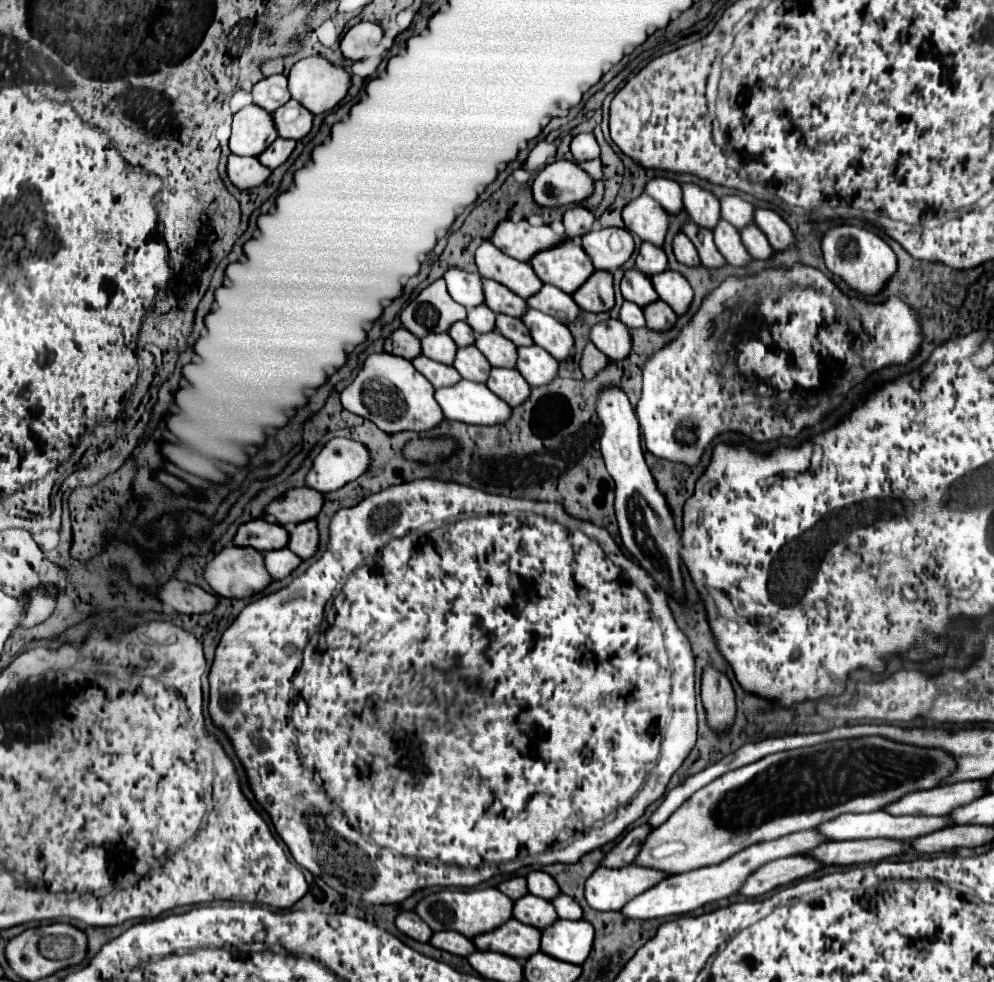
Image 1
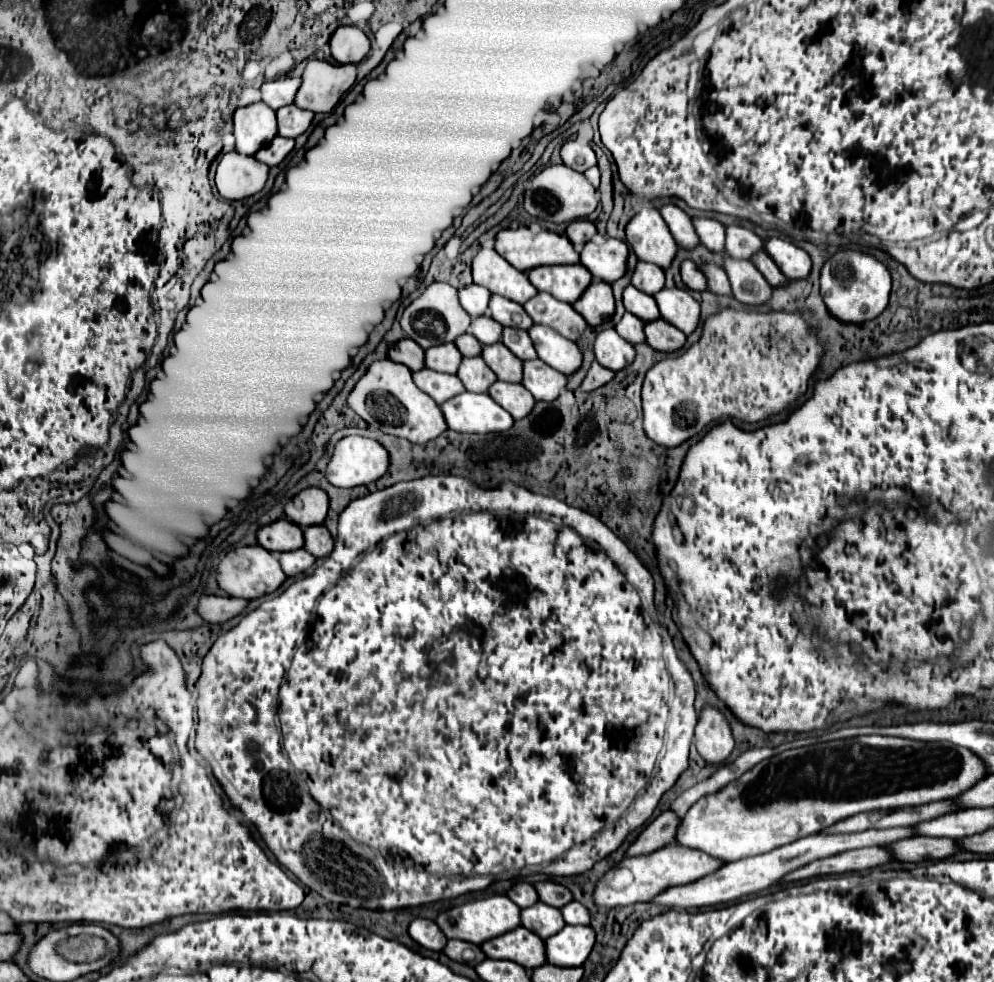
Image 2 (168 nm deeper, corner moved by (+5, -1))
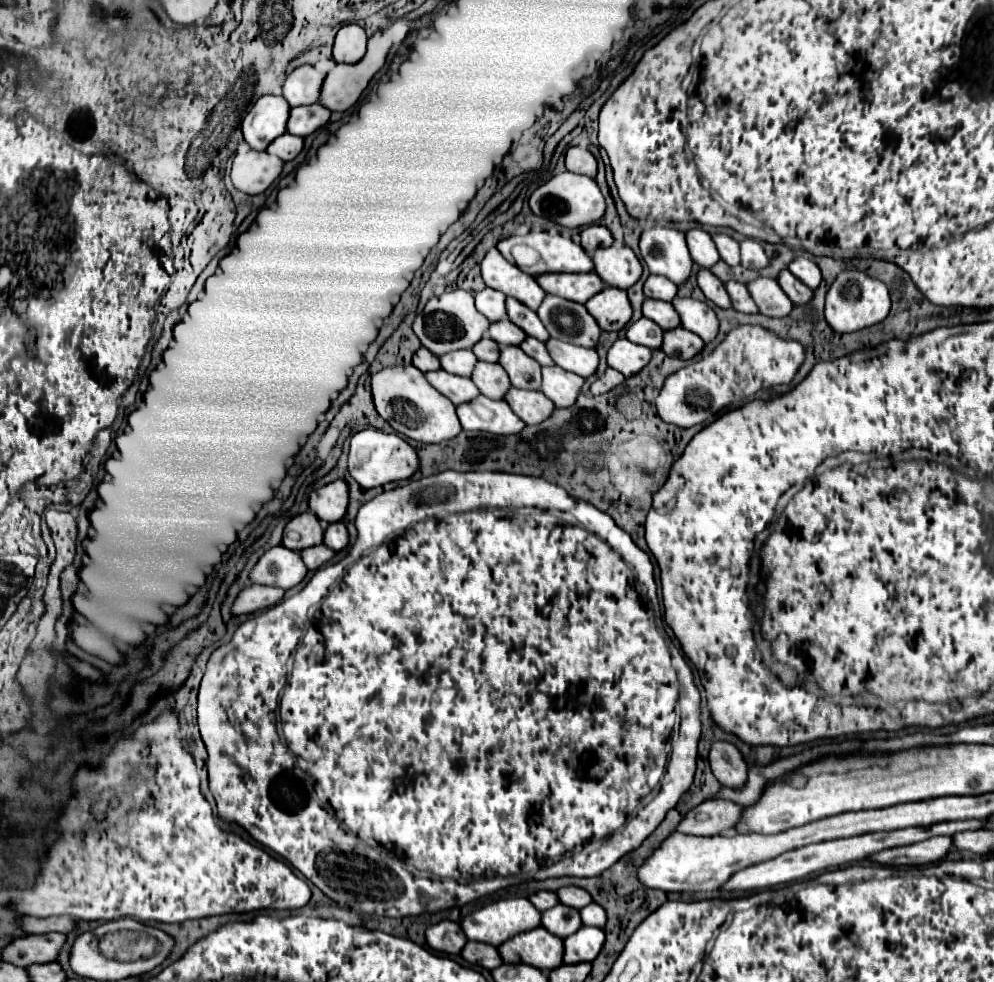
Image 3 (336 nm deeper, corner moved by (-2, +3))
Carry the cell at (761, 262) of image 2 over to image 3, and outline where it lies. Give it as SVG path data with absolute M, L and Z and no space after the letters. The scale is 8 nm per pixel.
M782 269L778 275L778 283L782 291L796 303L796 301L810 301L812 299L812 289L806 287L800 279L796 279L788 269Z

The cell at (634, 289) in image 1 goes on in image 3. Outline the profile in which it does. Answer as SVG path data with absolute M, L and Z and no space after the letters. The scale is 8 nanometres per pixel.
M644 299L642 303L642 313L644 317L656 321L664 331L666 329L674 329L680 325L680 317L678 313L672 309L670 303L666 301L658 301L658 299Z

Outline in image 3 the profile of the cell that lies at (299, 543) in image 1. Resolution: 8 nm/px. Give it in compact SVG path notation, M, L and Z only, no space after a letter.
M330 523L324 531L324 545L334 549L334 551L340 551L348 545L348 531L344 527L344 523Z

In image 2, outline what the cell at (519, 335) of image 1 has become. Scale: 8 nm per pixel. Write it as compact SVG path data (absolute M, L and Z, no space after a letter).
M503 329L503 345L513 353L517 355L521 361L529 361L529 359L537 359L537 353L533 349L533 343L527 335L527 331L521 331L521 329Z

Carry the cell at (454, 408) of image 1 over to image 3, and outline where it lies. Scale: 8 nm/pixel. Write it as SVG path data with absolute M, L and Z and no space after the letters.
M478 395L476 399L456 407L462 429L466 431L488 431L494 435L520 433L524 421L510 409L504 399L488 399Z

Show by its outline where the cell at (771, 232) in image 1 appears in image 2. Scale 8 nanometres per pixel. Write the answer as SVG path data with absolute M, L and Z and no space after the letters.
M771 237L765 243L765 251L777 263L777 267L781 269L781 273L787 279L793 277L795 281L801 281L801 279L805 279L811 273L809 255L803 249L799 249L797 245L793 245L791 241L787 241L787 239Z

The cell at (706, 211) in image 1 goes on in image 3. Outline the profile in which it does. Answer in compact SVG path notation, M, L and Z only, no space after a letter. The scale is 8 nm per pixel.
M714 233L712 239L714 239L716 247L718 247L718 253L720 253L722 261L726 261L728 265L738 265L740 263L740 247L738 247L738 241L734 241L726 233Z

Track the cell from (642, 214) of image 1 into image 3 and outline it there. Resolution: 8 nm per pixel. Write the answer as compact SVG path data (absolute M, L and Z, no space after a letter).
M654 223L644 229L640 235L640 253L650 273L664 275L676 285L684 283L692 271L684 233L670 225Z

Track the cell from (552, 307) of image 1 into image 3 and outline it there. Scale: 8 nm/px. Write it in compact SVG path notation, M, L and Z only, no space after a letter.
M546 295L536 313L554 339L594 347L600 337L598 323L580 303L562 299L558 295Z

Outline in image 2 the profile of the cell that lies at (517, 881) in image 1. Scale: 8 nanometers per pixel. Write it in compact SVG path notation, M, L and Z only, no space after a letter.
M519 883L519 885L515 885L515 887L507 893L507 897L509 897L511 901L515 901L521 909L525 909L525 907L529 907L529 905L533 905L533 903L539 901L535 887L529 885L529 883Z

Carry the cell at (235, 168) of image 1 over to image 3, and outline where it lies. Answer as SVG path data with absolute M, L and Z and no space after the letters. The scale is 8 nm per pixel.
M242 149L234 155L230 179L232 185L248 195L264 193L282 171L282 159L266 151Z

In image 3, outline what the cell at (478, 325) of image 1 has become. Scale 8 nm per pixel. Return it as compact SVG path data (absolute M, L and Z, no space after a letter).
M500 319L490 323L488 335L498 345L520 345L520 341L526 337L526 333L520 327L516 327L510 319Z

